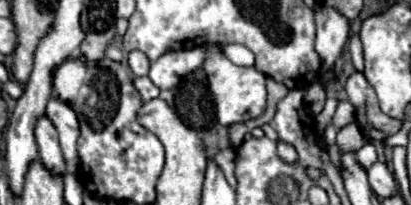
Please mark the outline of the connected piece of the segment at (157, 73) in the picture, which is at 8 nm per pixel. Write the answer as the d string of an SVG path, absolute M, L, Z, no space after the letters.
M195 46L191 50L167 50L167 54L151 62L149 78L159 88L175 88L183 76L201 68L203 62L205 62L203 46Z

